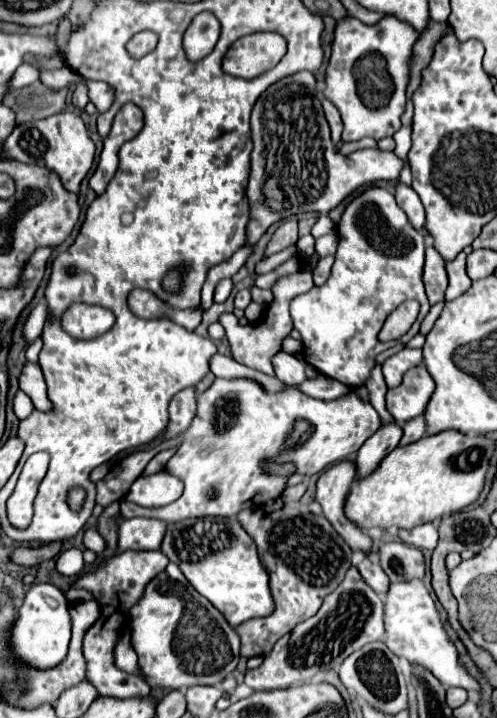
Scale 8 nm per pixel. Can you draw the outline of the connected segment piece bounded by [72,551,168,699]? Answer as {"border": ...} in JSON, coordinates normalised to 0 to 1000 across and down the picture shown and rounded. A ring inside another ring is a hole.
{"border":[[[282,767],[274,773],[262,773],[262,770],[233,773],[233,776],[217,776],[217,779],[201,781],[197,787],[177,790],[177,795],[157,801],[153,809],[145,812],[145,818],[153,818],[153,820],[181,823],[205,848],[205,857],[173,879],[169,893],[165,893],[165,907],[169,907],[169,918],[173,918],[173,946],[185,948],[185,954],[193,954],[201,968],[249,974],[249,971],[290,968],[290,965],[306,962],[286,943],[254,940],[249,935],[241,935],[229,926],[229,901],[233,901],[237,887],[245,884],[241,879],[254,876],[262,868],[262,848],[274,843],[274,837],[282,837],[290,818],[322,795],[330,795],[334,784],[338,784],[338,779],[322,767]]]}

